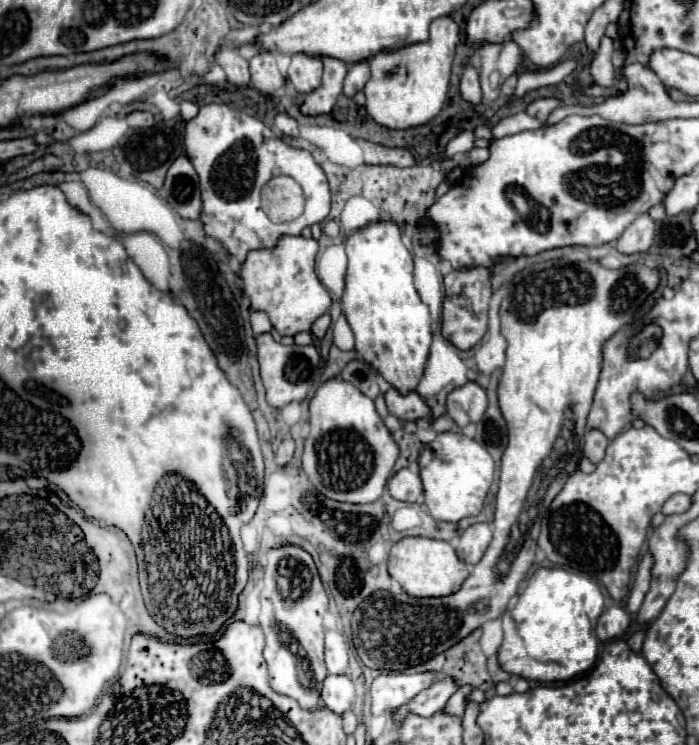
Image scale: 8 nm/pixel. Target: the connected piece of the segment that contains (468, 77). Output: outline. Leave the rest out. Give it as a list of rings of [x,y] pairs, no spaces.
[[[468,64],[466,70],[464,70],[462,82],[460,82],[460,92],[462,92],[462,98],[468,100],[468,102],[472,102],[472,104],[478,104],[482,100],[478,72],[476,72],[476,68],[472,64]]]

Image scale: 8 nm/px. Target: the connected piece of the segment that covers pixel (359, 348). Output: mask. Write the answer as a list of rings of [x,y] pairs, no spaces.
[[[394,222],[370,224],[346,240],[348,274],[342,308],[356,338],[356,352],[400,394],[416,390],[432,342],[428,306],[420,300],[412,280],[412,254],[402,244]]]

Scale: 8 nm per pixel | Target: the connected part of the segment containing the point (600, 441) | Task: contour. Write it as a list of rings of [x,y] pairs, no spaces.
[[[588,430],[586,436],[584,436],[584,456],[592,464],[598,464],[604,458],[604,452],[606,452],[608,442],[610,440],[600,430]]]

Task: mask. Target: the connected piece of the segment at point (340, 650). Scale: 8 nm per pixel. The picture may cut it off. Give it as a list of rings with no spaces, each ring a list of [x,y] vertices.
[[[326,632],[326,666],[330,674],[348,672],[348,646],[338,632]]]

